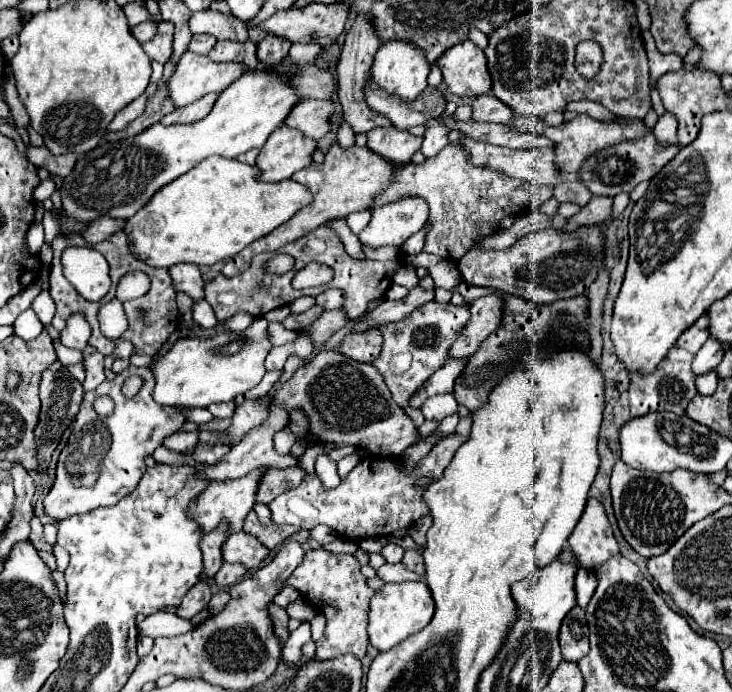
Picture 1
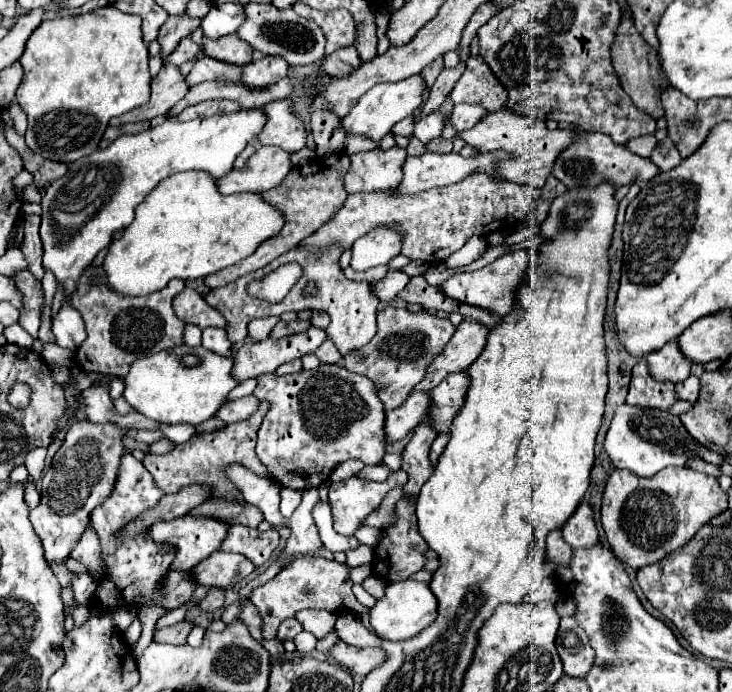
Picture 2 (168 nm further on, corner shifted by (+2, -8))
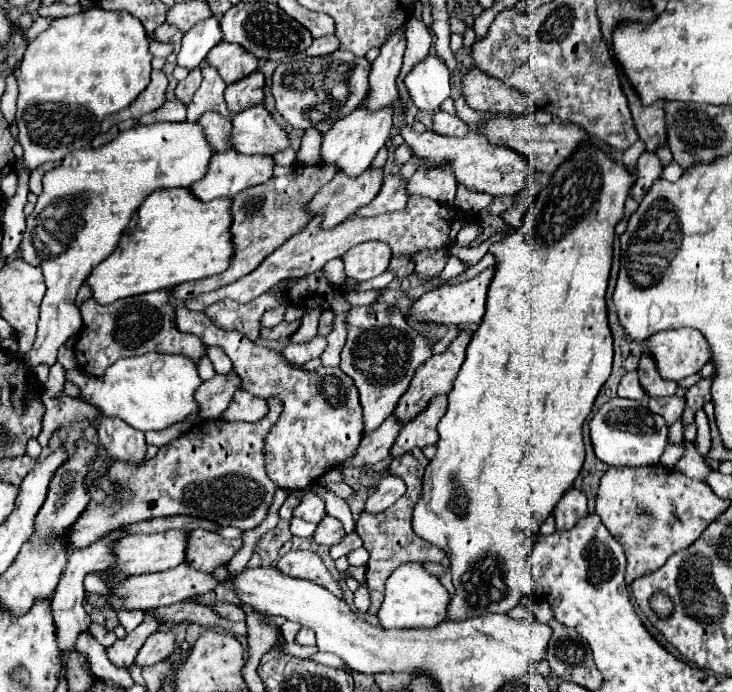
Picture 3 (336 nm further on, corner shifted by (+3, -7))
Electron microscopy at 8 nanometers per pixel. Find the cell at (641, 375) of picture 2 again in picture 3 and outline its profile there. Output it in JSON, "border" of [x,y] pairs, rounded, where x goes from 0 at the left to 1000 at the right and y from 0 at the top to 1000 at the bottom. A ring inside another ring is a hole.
{"border":[[[869,538],[852,540],[852,546],[847,549],[847,558],[844,558],[844,572],[847,575],[863,575],[863,578],[880,578],[883,575],[883,566],[877,564],[877,558],[872,552]]]}

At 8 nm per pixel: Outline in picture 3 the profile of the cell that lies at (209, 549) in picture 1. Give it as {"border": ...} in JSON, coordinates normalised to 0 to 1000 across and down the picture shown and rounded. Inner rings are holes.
{"border":[[[199,890],[197,899],[180,910],[169,925],[158,925],[153,936],[148,936],[148,954],[158,962],[158,965],[178,965],[183,957],[183,948],[189,945],[194,928],[210,916],[216,910],[219,899],[213,899],[208,890]]]}

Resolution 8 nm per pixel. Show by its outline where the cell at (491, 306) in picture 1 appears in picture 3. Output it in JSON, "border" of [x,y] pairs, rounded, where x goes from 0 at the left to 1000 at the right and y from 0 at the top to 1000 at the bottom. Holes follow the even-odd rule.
{"border":[[[628,480],[628,483],[620,488],[620,494],[615,497],[615,503],[612,503],[604,514],[590,514],[585,523],[579,523],[579,526],[568,535],[557,566],[552,566],[552,572],[546,575],[546,584],[541,587],[541,595],[538,595],[538,601],[544,604],[546,613],[557,613],[563,604],[568,604],[568,601],[587,584],[587,578],[590,578],[593,572],[612,569],[612,566],[617,564],[617,552],[620,552],[620,546],[623,546],[623,540],[626,540],[626,535],[628,535],[634,517],[637,517],[637,500],[639,500],[639,494],[642,494],[642,486],[645,486],[645,480]]]}

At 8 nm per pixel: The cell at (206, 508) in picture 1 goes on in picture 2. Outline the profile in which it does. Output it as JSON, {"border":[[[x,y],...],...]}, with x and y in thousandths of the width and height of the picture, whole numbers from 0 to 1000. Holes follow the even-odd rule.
{"border":[[[253,744],[253,747],[236,750],[236,753],[214,753],[214,759],[209,759],[204,773],[209,776],[209,782],[236,785],[242,790],[242,808],[236,811],[236,822],[247,825],[247,822],[258,822],[258,819],[269,816],[272,811],[277,811],[288,799],[299,796],[302,782],[307,782],[307,770],[313,767],[313,762],[316,759],[307,759],[307,753],[296,753],[294,747]]]}

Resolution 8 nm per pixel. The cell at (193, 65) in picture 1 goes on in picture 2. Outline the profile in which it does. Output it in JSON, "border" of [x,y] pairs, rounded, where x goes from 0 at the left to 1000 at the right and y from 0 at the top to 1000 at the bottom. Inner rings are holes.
{"border":[[[225,91],[217,103],[217,108],[206,120],[206,140],[198,152],[165,166],[154,169],[152,181],[171,181],[171,178],[184,178],[184,175],[201,175],[214,166],[228,166],[234,155],[253,140],[258,132],[258,120],[253,108],[247,108],[245,97]]]}

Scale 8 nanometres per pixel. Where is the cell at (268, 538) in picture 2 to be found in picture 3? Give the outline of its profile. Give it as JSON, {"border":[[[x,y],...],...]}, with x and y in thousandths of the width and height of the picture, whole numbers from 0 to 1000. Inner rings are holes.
{"border":[[[268,763],[257,769],[254,815],[262,815],[262,821],[276,827],[290,827],[295,818],[311,815],[325,792],[328,783],[309,780],[292,769]]]}

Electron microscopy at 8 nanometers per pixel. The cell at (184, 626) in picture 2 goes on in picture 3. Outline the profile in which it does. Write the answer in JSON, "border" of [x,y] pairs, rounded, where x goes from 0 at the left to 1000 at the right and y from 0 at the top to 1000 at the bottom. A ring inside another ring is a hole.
{"border":[[[210,913],[191,936],[191,942],[186,945],[186,954],[183,960],[191,962],[191,965],[199,965],[199,962],[208,962],[230,948],[235,948],[235,942],[240,939],[240,931],[238,931],[238,916],[235,913]]]}

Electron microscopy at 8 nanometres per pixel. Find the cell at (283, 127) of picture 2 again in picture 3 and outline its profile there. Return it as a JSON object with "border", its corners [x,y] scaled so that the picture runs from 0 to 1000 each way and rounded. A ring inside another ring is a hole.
{"border":[[[358,150],[320,165],[311,205],[328,223],[363,225],[372,225],[396,208],[393,194],[372,173],[369,162]]]}

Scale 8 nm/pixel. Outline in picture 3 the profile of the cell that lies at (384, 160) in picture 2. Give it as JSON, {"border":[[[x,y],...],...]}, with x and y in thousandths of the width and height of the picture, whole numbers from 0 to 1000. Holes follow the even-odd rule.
{"border":[[[500,246],[486,257],[475,257],[467,249],[456,254],[437,277],[423,289],[421,306],[440,312],[437,329],[454,329],[470,321],[489,301],[500,298],[522,269],[522,246]]]}

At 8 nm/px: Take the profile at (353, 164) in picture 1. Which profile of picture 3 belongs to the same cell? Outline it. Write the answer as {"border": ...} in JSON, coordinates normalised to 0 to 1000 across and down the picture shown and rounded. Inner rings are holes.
{"border":[[[399,237],[393,243],[377,240],[372,260],[352,266],[350,272],[336,272],[333,277],[325,277],[322,283],[317,283],[314,286],[314,292],[317,292],[314,335],[317,335],[317,350],[320,350],[320,370],[317,370],[311,390],[298,399],[246,410],[246,413],[235,416],[235,428],[246,431],[246,434],[257,434],[262,428],[273,428],[279,422],[303,416],[306,410],[317,410],[320,405],[344,393],[344,387],[350,387],[355,382],[355,376],[361,376],[361,370],[366,370],[372,361],[377,361],[383,353],[388,353],[388,347],[402,341],[410,329],[415,329],[423,321],[426,312],[421,309],[418,298],[426,289],[426,283],[448,260],[454,260],[456,249],[459,249],[456,240],[440,240],[440,237],[432,237],[432,240]]]}

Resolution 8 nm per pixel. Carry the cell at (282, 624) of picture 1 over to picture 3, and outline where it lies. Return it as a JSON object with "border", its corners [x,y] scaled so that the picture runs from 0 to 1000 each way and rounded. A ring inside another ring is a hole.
{"border":[[[292,870],[290,882],[292,882],[298,890],[306,890],[306,893],[311,893],[311,896],[317,896],[317,899],[333,899],[333,896],[336,896],[336,887],[333,887],[331,879],[322,876],[322,873]]]}

